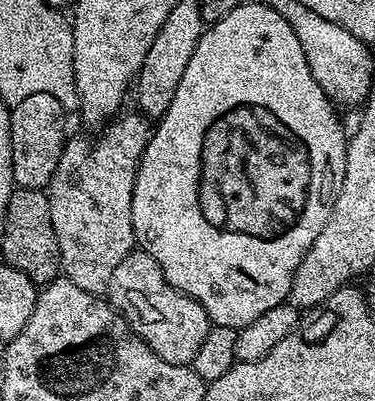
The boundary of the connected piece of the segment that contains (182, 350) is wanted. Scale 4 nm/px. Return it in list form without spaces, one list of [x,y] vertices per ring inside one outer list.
[[[134,248],[126,260],[114,268],[106,298],[128,321],[132,331],[154,352],[158,352],[162,360],[187,366],[194,356],[198,356],[198,348],[202,348],[202,340],[206,340],[210,329],[206,312],[198,300],[164,280],[162,268],[158,268],[158,260],[154,260],[154,256]]]

